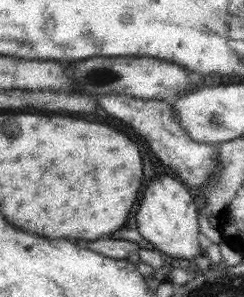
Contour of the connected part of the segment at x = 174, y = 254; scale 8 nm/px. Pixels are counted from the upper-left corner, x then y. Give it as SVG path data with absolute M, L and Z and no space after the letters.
M159 175L145 187L137 211L137 227L141 237L151 242L167 260L193 259L199 251L197 207L185 185L169 175Z

